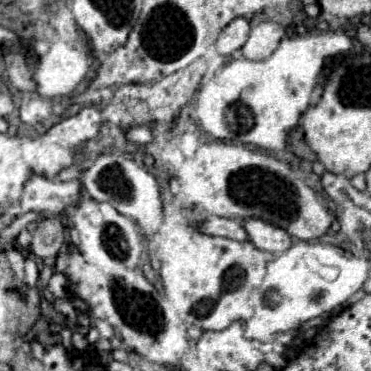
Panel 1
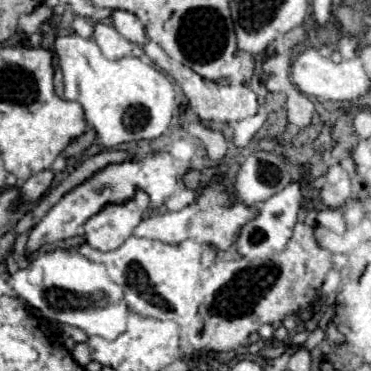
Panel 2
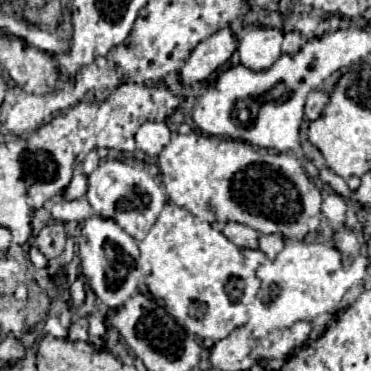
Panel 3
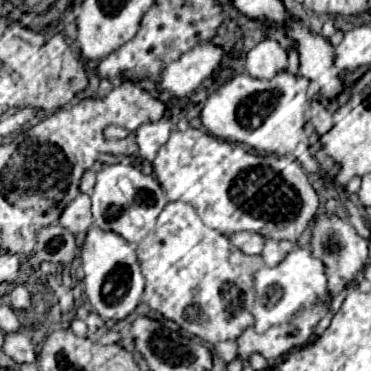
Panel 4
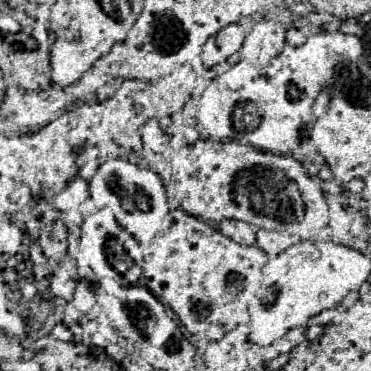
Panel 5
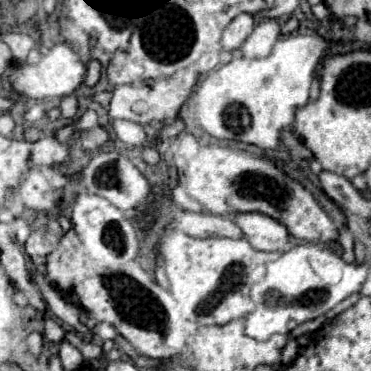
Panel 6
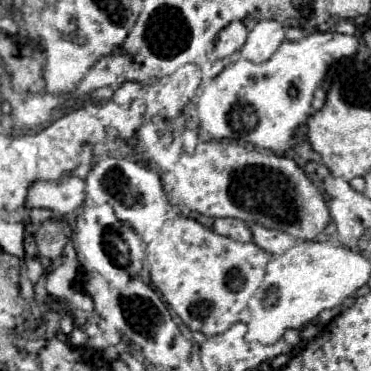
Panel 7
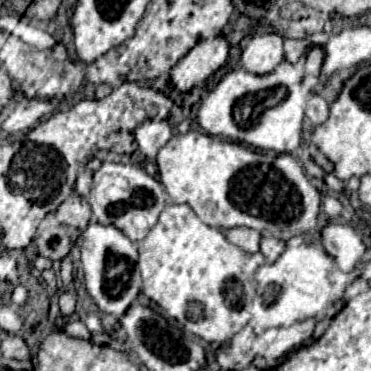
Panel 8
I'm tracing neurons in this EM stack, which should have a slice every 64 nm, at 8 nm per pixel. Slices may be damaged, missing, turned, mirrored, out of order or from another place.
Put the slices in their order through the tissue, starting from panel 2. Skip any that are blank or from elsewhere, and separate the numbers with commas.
2, 6, 1, 7, 5, 3, 8, 4

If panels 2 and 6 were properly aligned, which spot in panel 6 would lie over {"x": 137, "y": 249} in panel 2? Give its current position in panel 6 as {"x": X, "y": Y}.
{"x": 233, "y": 249}

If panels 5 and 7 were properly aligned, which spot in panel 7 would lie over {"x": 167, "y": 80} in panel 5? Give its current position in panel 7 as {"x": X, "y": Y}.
{"x": 167, "y": 80}

